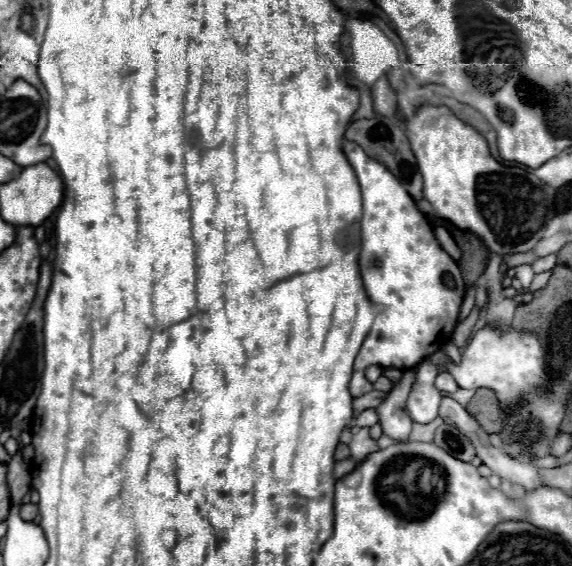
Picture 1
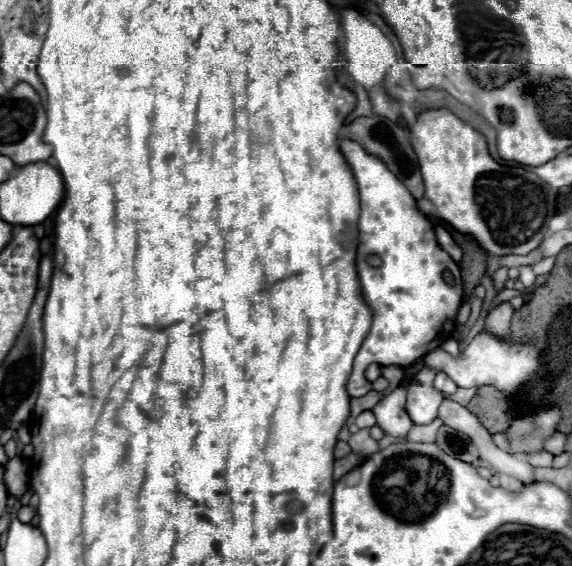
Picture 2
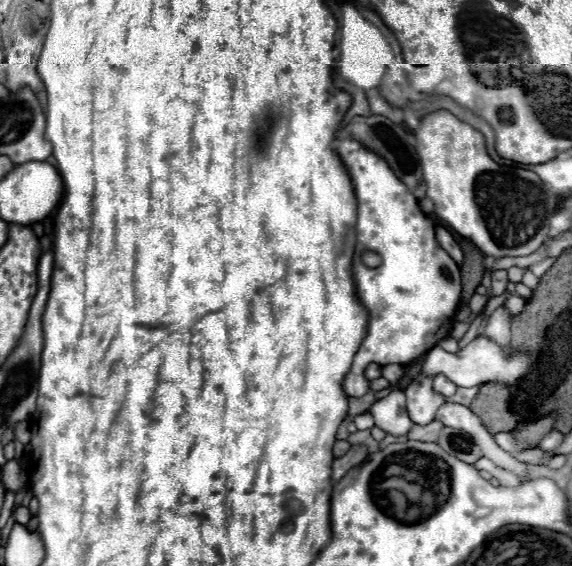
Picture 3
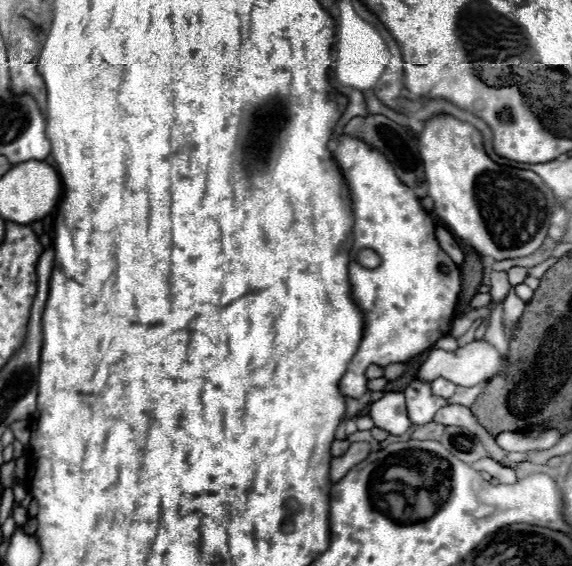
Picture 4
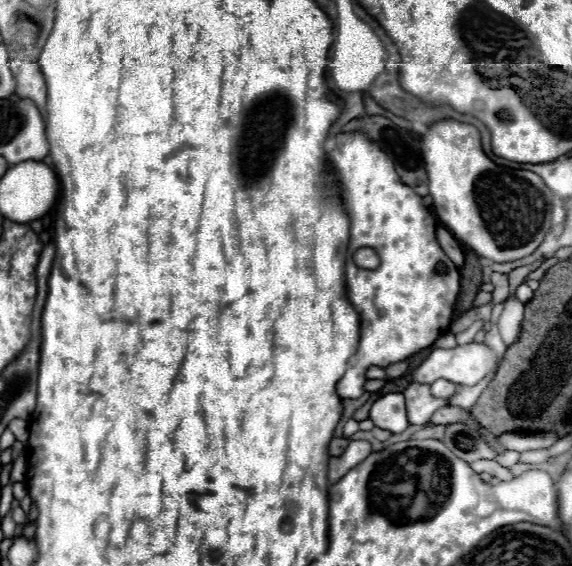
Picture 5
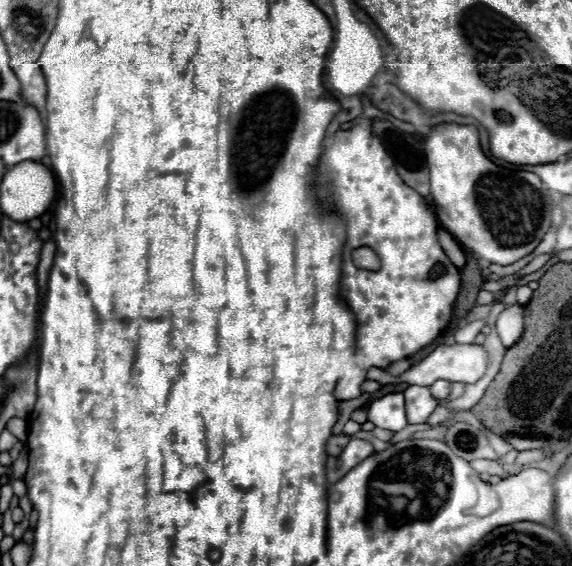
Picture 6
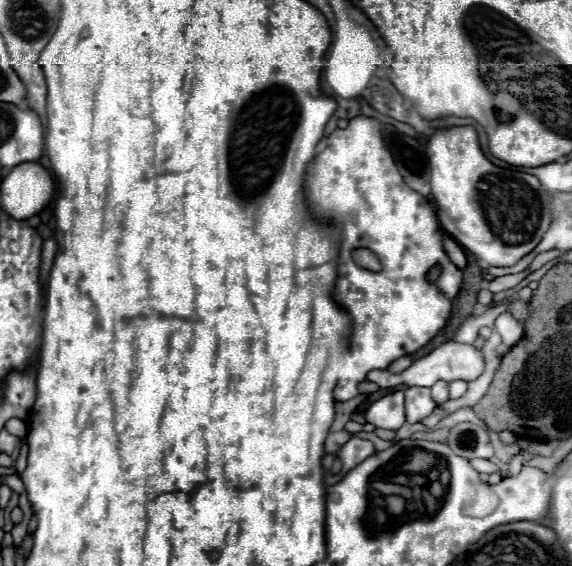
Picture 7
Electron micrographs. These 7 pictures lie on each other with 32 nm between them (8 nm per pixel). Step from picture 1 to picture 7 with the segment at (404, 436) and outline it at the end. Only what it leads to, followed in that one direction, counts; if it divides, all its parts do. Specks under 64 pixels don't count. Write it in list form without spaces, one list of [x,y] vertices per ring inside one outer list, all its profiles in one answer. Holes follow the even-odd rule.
[[[398,390],[394,394],[388,394],[368,406],[364,412],[366,422],[374,424],[376,428],[384,430],[398,430],[406,422],[404,416],[404,392]]]

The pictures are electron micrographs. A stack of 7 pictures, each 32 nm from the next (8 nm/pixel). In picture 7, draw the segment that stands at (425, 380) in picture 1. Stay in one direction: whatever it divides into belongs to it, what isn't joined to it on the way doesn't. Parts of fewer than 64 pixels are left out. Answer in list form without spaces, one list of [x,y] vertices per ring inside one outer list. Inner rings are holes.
[[[406,388],[406,422],[416,424],[432,414],[436,404],[432,404],[432,396],[428,388]]]

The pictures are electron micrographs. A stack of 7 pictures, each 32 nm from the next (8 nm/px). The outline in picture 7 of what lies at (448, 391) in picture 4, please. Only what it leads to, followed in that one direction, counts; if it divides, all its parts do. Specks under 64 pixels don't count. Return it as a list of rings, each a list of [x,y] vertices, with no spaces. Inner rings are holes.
[[[446,382],[434,384],[430,390],[432,390],[432,400],[436,402],[436,406],[442,406],[448,400],[448,384]]]

